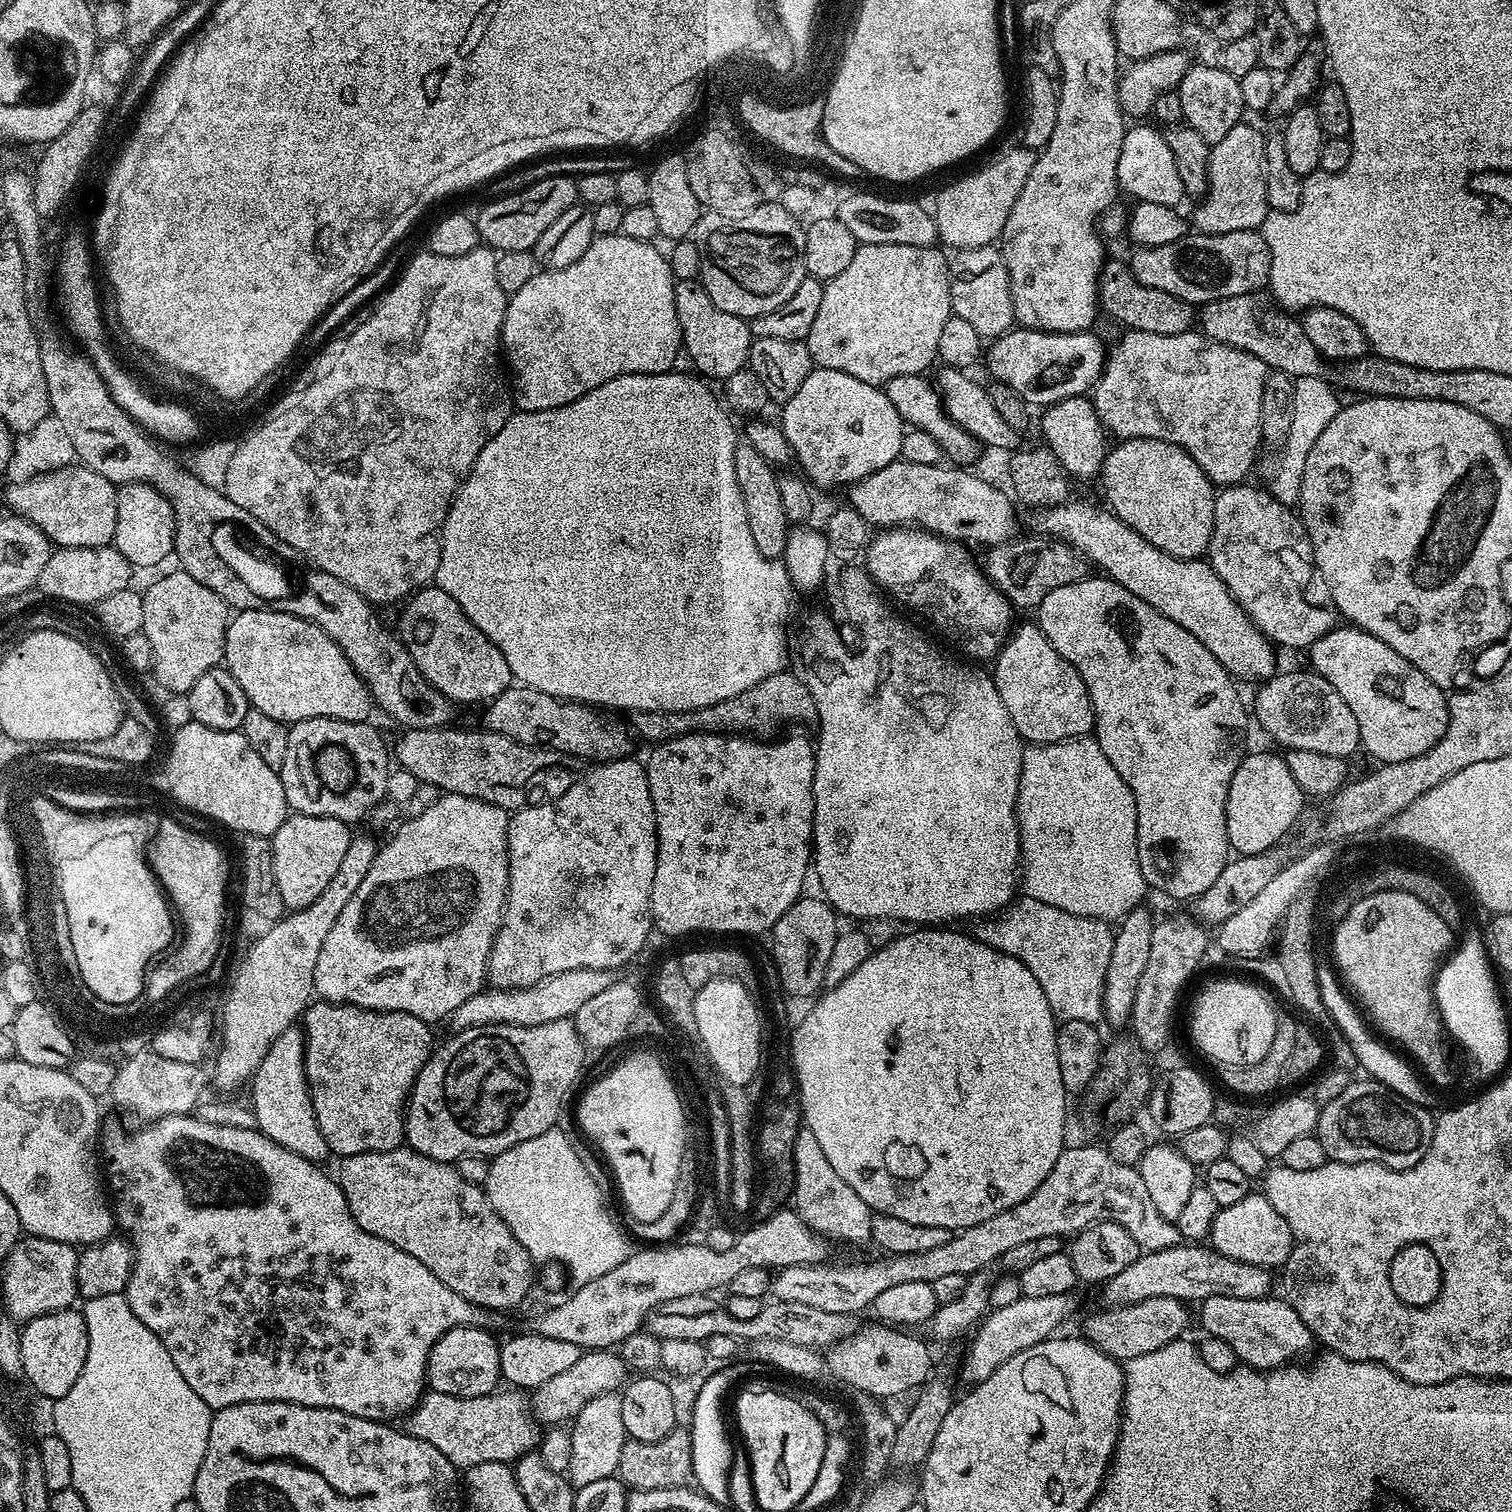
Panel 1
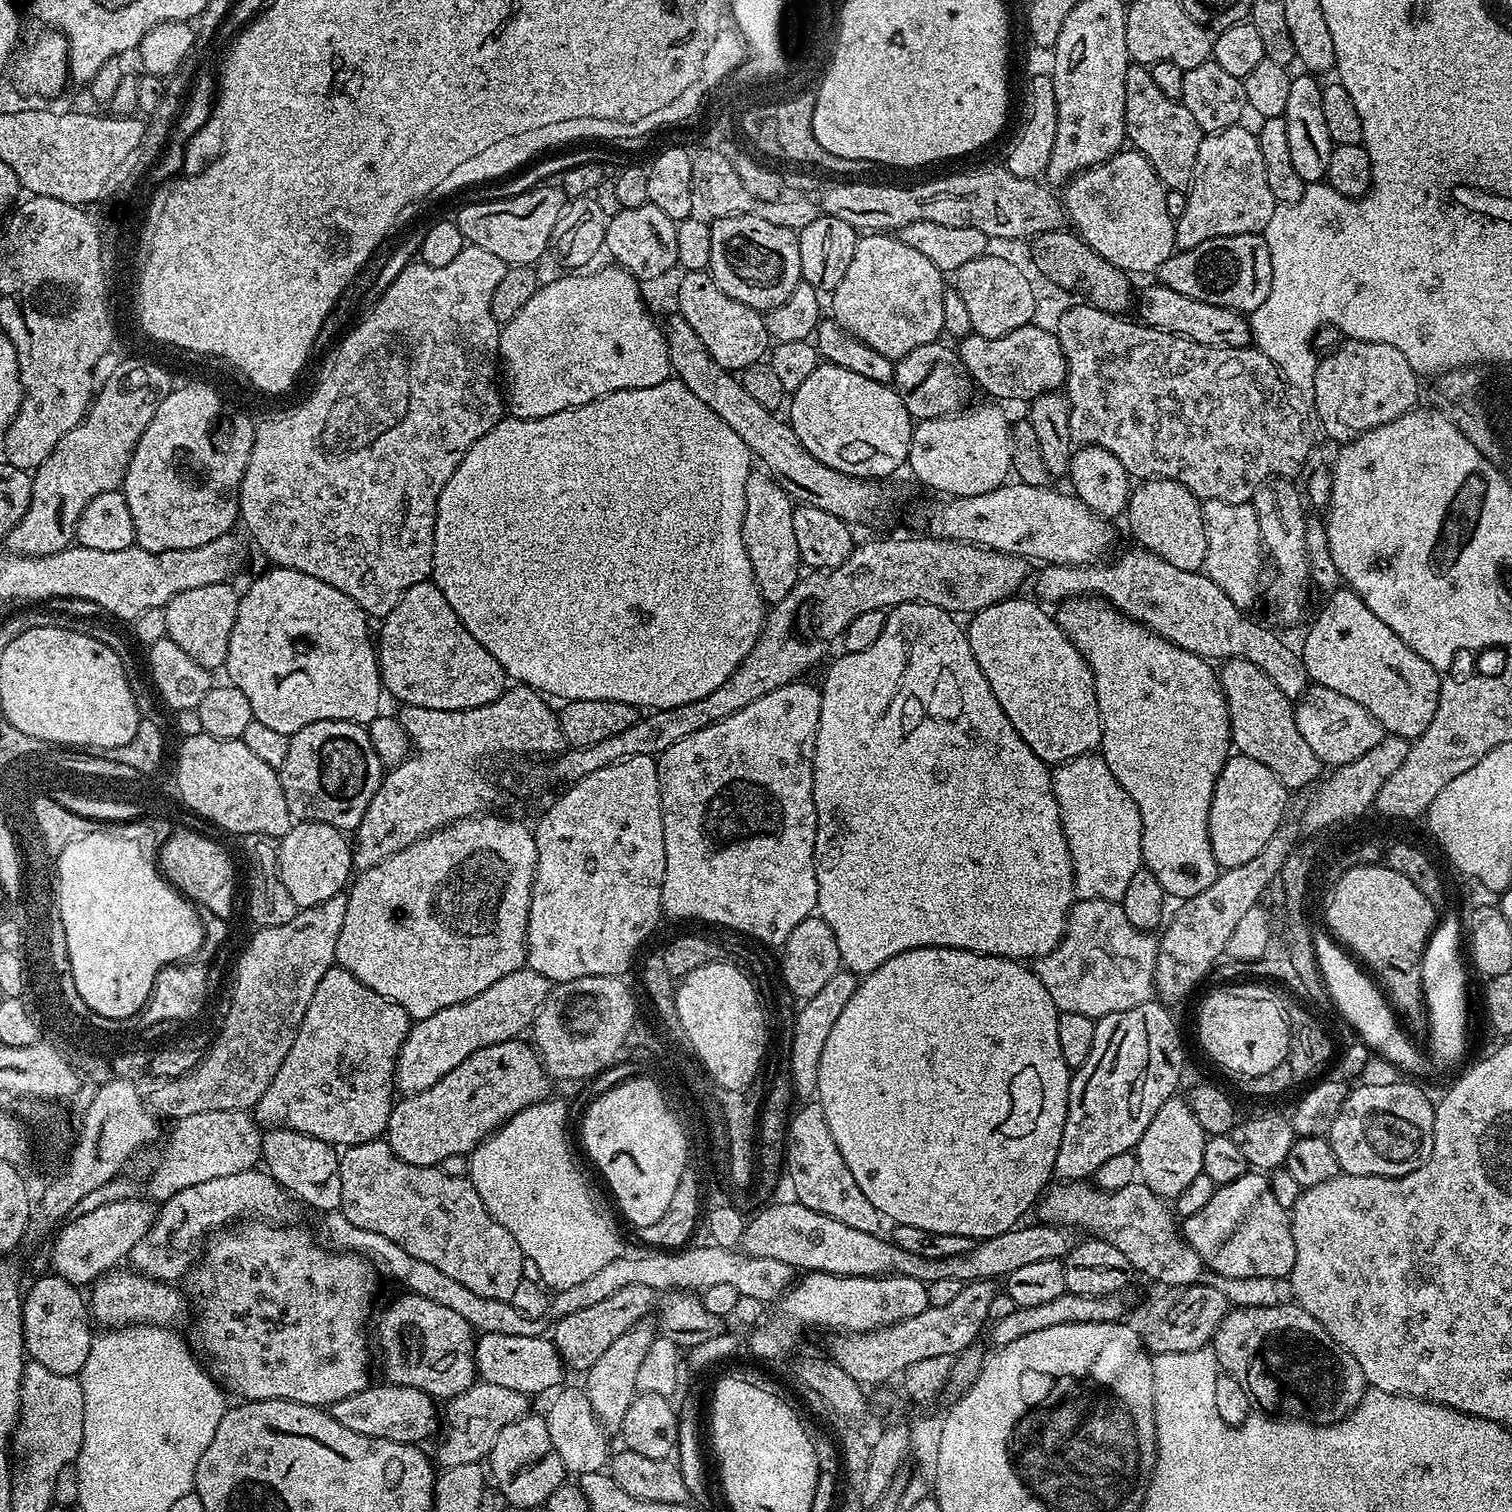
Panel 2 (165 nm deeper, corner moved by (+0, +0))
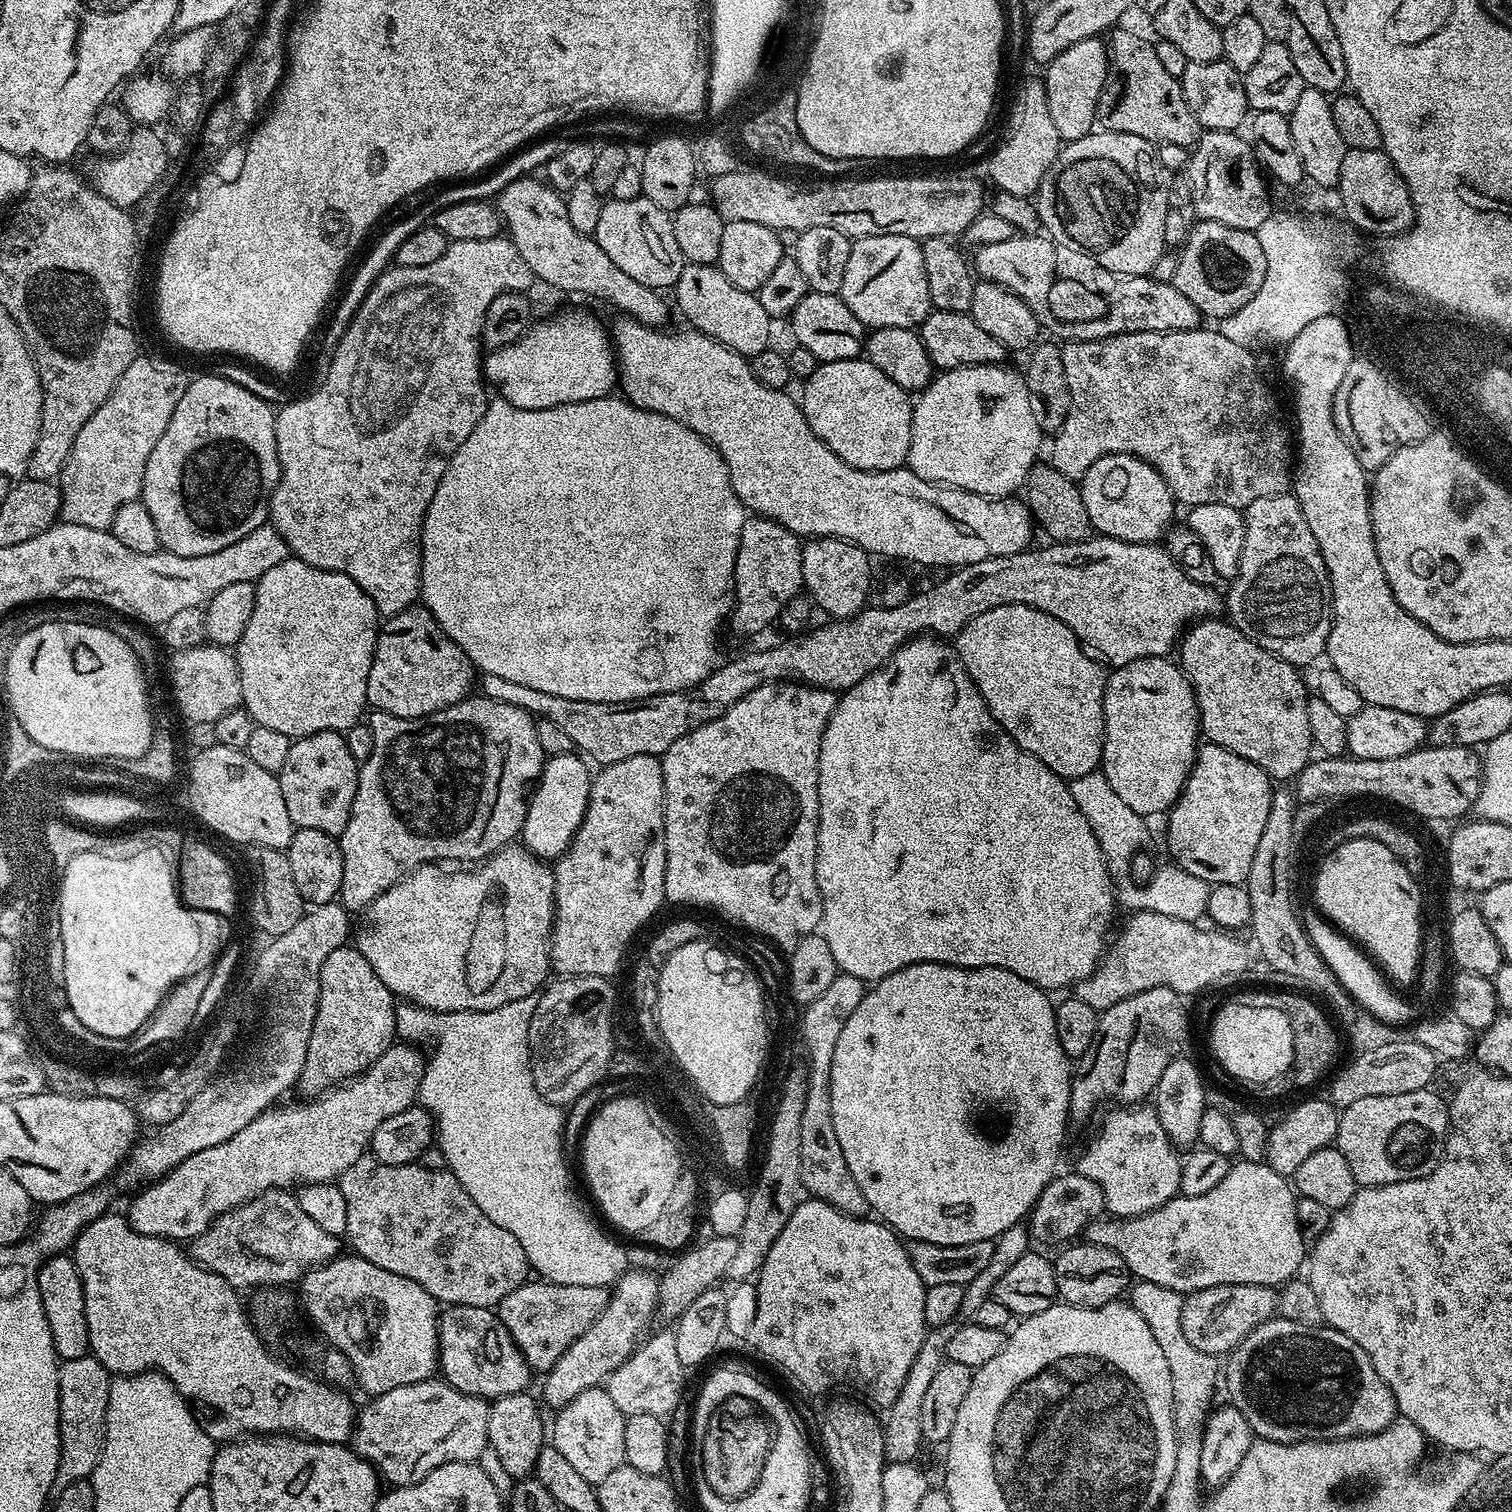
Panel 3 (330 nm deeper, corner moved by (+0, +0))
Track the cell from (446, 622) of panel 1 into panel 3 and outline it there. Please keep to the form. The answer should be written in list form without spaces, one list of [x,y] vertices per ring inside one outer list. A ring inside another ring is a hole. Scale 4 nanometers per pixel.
[[[413,606],[383,621],[382,631],[376,637],[370,678],[366,678],[368,704],[375,711],[394,714],[398,718],[422,718],[465,699],[473,691],[477,676],[477,669],[472,667],[470,658],[464,653],[462,646],[458,646],[458,642],[454,642],[444,633],[442,626],[438,626],[438,622],[428,613],[427,608]]]

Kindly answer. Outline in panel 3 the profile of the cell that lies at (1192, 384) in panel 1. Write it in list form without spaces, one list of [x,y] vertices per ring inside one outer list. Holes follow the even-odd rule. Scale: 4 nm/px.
[[[1207,326],[1177,332],[1127,332],[1101,340],[1073,340],[1065,343],[1060,353],[1062,366],[1066,370],[1066,386],[1070,386],[1070,410],[1066,414],[1064,425],[1051,437],[1052,468],[1058,470],[1058,474],[1079,482],[1084,479],[1091,464],[1098,462],[1098,458],[1114,454],[1137,456],[1139,460],[1144,460],[1151,468],[1158,470],[1158,474],[1172,491],[1173,497],[1179,503],[1181,500],[1184,506],[1217,504],[1243,510],[1250,506],[1250,502],[1258,502],[1258,498],[1285,495],[1294,475],[1290,428],[1289,425],[1288,428],[1284,425],[1284,420],[1280,417],[1280,404],[1276,401],[1275,394],[1268,389],[1268,384],[1264,381],[1255,358],[1252,357],[1252,350],[1251,347],[1238,342],[1230,342],[1230,338],[1226,338],[1219,330],[1212,329],[1211,332]]]

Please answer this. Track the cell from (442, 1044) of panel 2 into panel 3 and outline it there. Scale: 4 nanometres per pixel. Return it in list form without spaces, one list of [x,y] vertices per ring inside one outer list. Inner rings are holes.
[[[408,1042],[393,1043],[363,1074],[329,1088],[319,1096],[305,1099],[305,1104],[273,1107],[254,1118],[250,1126],[238,1130],[234,1138],[226,1138],[226,1142],[218,1142],[218,1146],[210,1146],[210,1150],[198,1150],[198,1154],[190,1154],[190,1158],[186,1158],[186,1162],[179,1164],[173,1172],[167,1172],[140,1190],[145,1192],[138,1193],[126,1211],[128,1223],[138,1234],[191,1242],[201,1236],[219,1216],[263,1192],[269,1192],[271,1188],[288,1190],[293,1187],[291,1184],[326,1184],[340,1178],[336,1176],[350,1171],[359,1162],[360,1155],[372,1143],[374,1130],[378,1130],[386,1118],[394,1118],[394,1114],[402,1114],[402,1110],[417,1103],[426,1060],[423,1055],[420,1057],[416,1048],[419,1047]]]

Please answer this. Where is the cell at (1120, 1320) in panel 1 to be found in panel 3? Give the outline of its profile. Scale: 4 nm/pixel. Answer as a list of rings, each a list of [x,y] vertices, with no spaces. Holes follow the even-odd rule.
[[[1219,1284],[1187,1293],[1182,1306],[1182,1331],[1186,1333],[1186,1342],[1190,1342],[1194,1350],[1223,1357],[1238,1347],[1250,1330],[1277,1315],[1277,1295],[1277,1289],[1266,1284]]]

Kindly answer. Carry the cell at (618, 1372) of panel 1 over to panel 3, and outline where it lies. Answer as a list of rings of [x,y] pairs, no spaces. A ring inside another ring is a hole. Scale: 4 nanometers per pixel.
[[[433,1378],[430,1380],[423,1380],[422,1382],[414,1382],[410,1386],[398,1386],[394,1390],[386,1390],[386,1394],[371,1397],[367,1402],[369,1404],[366,1405],[365,1408],[361,1407],[359,1409],[354,1425],[354,1431],[350,1437],[350,1444],[360,1459],[367,1460],[368,1463],[376,1469],[377,1473],[387,1481],[387,1483],[389,1480],[389,1485],[397,1488],[405,1488],[414,1482],[422,1482],[422,1478],[426,1478],[426,1474],[430,1474],[430,1470],[438,1470],[438,1466],[446,1466],[446,1462],[466,1462],[467,1460],[471,1460],[473,1462],[479,1461],[481,1459],[479,1456],[482,1455],[483,1452],[486,1452],[486,1449],[488,1448],[489,1401],[483,1400],[480,1396],[462,1394],[458,1390],[454,1390],[454,1386],[450,1386],[442,1378]]]

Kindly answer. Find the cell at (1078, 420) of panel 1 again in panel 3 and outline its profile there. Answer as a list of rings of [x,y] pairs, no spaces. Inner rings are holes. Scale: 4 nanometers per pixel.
[[[1114,454],[1098,458],[1086,470],[1079,485],[1086,514],[1090,514],[1092,527],[1101,536],[1131,544],[1155,544],[1173,527],[1172,491],[1158,470],[1137,456]]]

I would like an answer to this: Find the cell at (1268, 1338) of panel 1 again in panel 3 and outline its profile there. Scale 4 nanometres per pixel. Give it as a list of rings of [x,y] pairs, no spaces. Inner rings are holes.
[[[1273,1318],[1262,1322],[1262,1326],[1250,1330],[1250,1334],[1246,1334],[1246,1338],[1242,1338],[1240,1345],[1227,1353],[1227,1360],[1228,1365],[1224,1368],[1224,1380],[1222,1376],[1223,1387],[1224,1384],[1228,1387],[1227,1399],[1238,1410],[1242,1410],[1242,1414],[1246,1414],[1246,1422],[1250,1422],[1253,1433],[1259,1439],[1273,1440],[1283,1444],[1293,1444],[1303,1440],[1345,1440],[1346,1438],[1369,1436],[1375,1432],[1380,1432],[1386,1426],[1390,1426],[1393,1420],[1397,1419],[1398,1413],[1394,1394],[1390,1390],[1390,1386],[1386,1386],[1386,1382],[1382,1382],[1382,1378],[1378,1378],[1378,1370],[1374,1370],[1366,1350],[1362,1350],[1362,1346],[1358,1346],[1358,1342],[1354,1342],[1354,1338],[1350,1338],[1333,1328]]]

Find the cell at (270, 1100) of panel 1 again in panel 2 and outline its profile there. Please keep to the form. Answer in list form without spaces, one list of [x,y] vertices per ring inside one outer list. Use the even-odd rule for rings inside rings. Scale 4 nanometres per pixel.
[[[272,1126],[263,1133],[261,1154],[268,1175],[274,1177],[301,1205],[309,1204],[320,1214],[339,1209],[342,1202],[341,1153],[333,1145],[287,1126]]]

